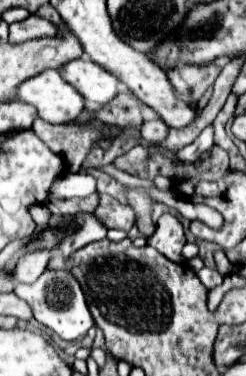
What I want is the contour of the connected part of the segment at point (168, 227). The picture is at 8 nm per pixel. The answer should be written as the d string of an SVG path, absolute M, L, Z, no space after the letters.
M164 213L156 223L156 231L148 239L148 245L158 249L162 255L172 259L174 263L182 263L184 261L182 247L186 245L186 237L178 217L172 213Z

